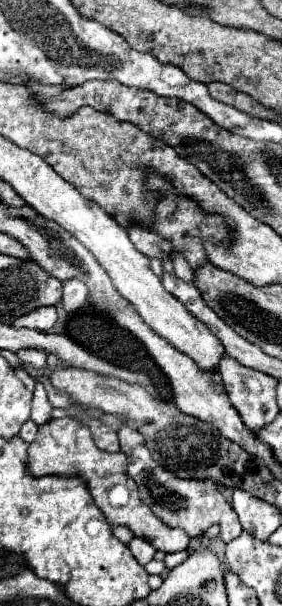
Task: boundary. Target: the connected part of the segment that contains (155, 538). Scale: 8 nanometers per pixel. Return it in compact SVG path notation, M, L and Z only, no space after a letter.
M74 417L64 419L50 419L46 425L40 427L38 437L30 443L30 455L28 455L28 469L32 475L80 475L84 477L86 485L90 487L94 503L100 507L100 511L108 517L112 525L126 525L134 531L134 535L148 539L158 551L174 553L188 547L190 537L182 529L166 527L150 509L146 503L138 497L138 487L132 481L132 477L126 473L128 459L124 453L108 453L94 445L94 439L90 437L90 429L80 423Z

